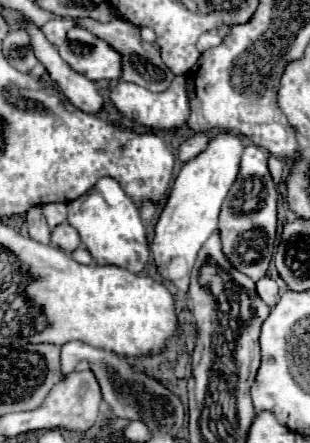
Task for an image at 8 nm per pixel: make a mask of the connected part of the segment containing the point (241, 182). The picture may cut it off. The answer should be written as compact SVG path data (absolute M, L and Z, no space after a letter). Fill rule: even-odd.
M248 145L240 159L238 179L230 187L228 197L222 205L218 229L222 235L224 255L240 273L248 275L252 281L262 279L268 271L276 239L276 203L278 191L268 171L268 153L262 147Z

